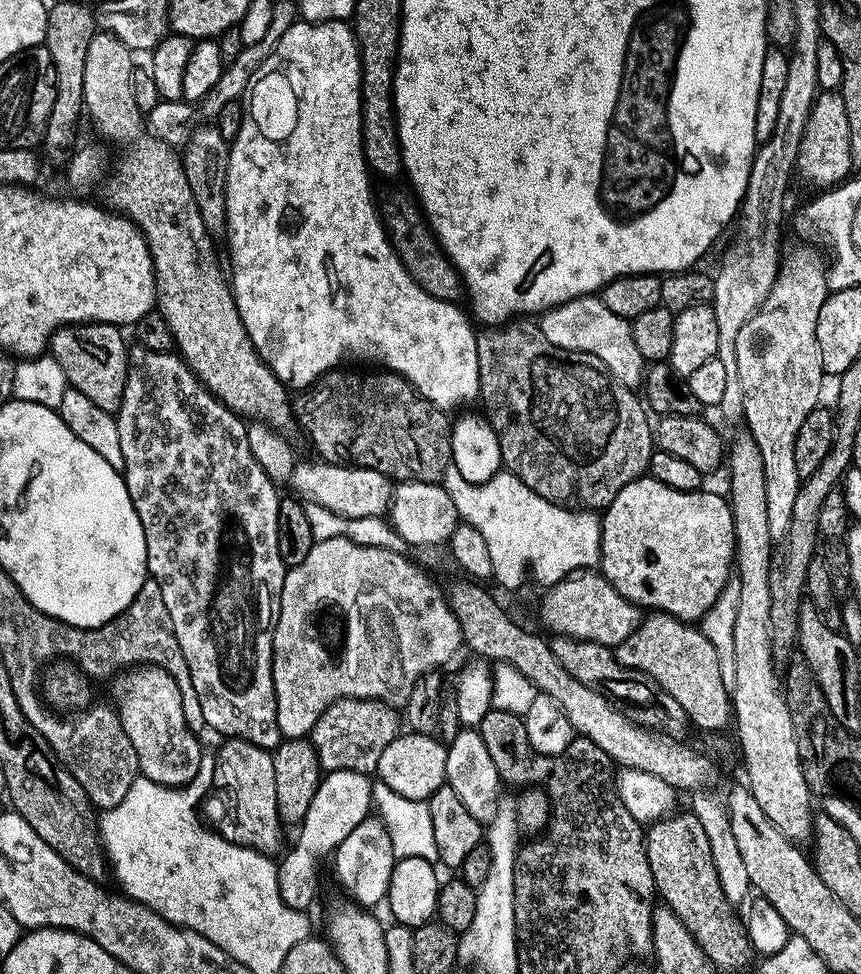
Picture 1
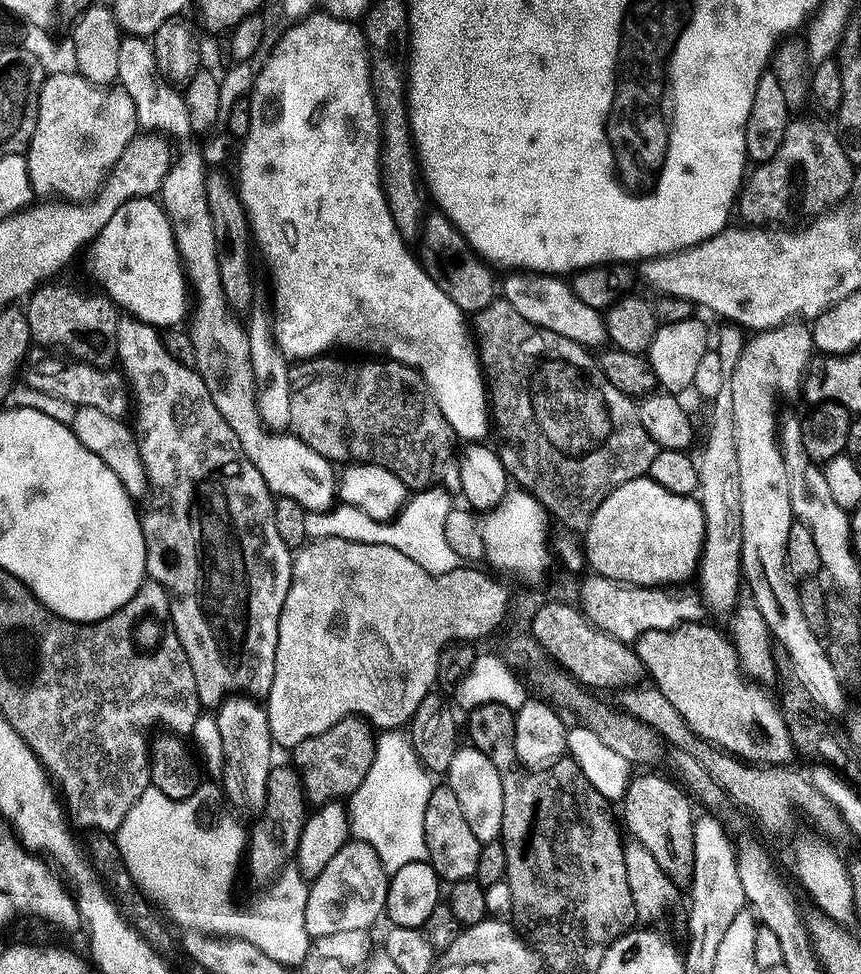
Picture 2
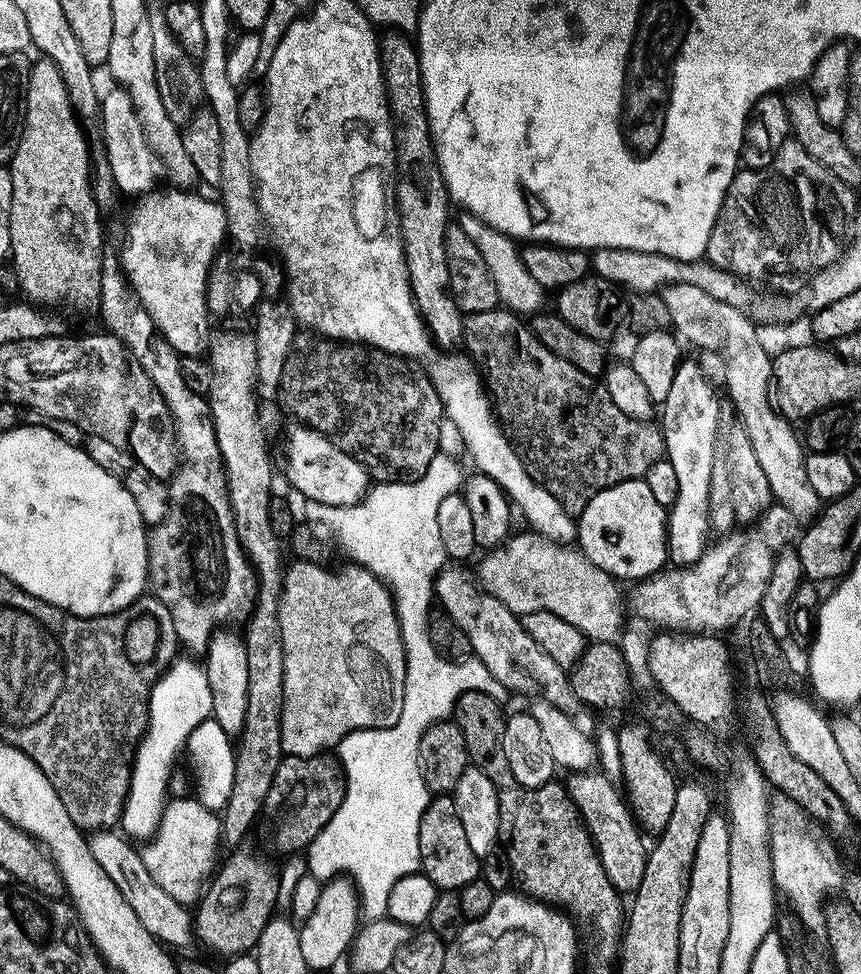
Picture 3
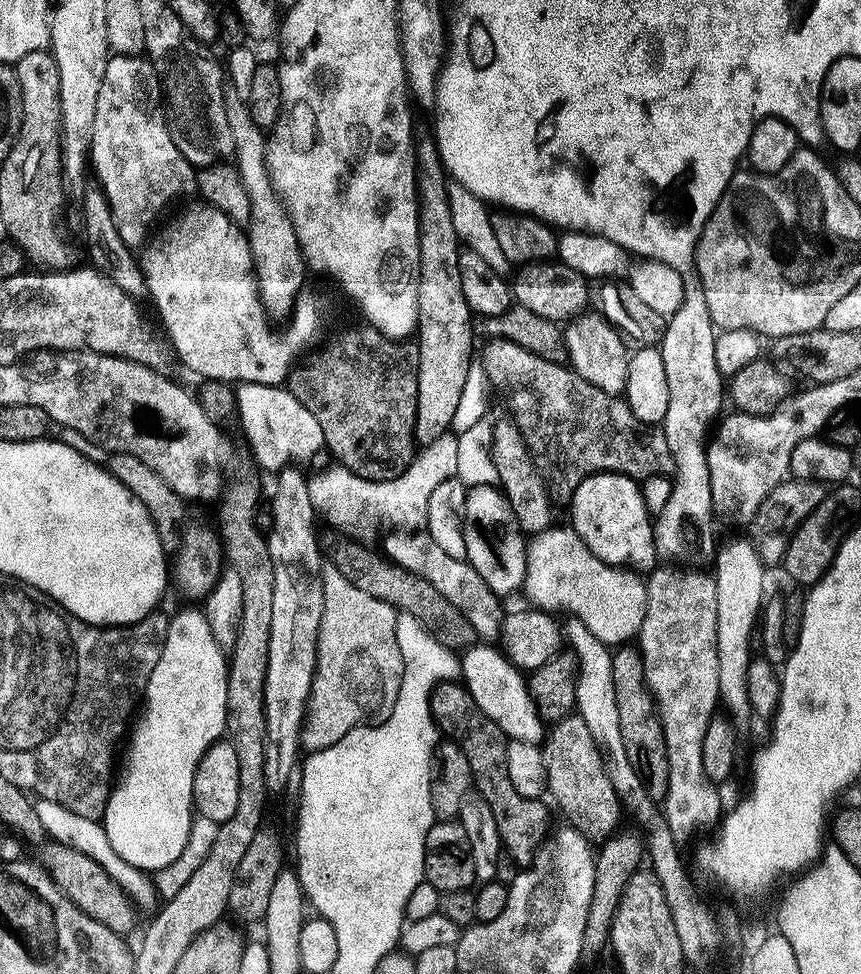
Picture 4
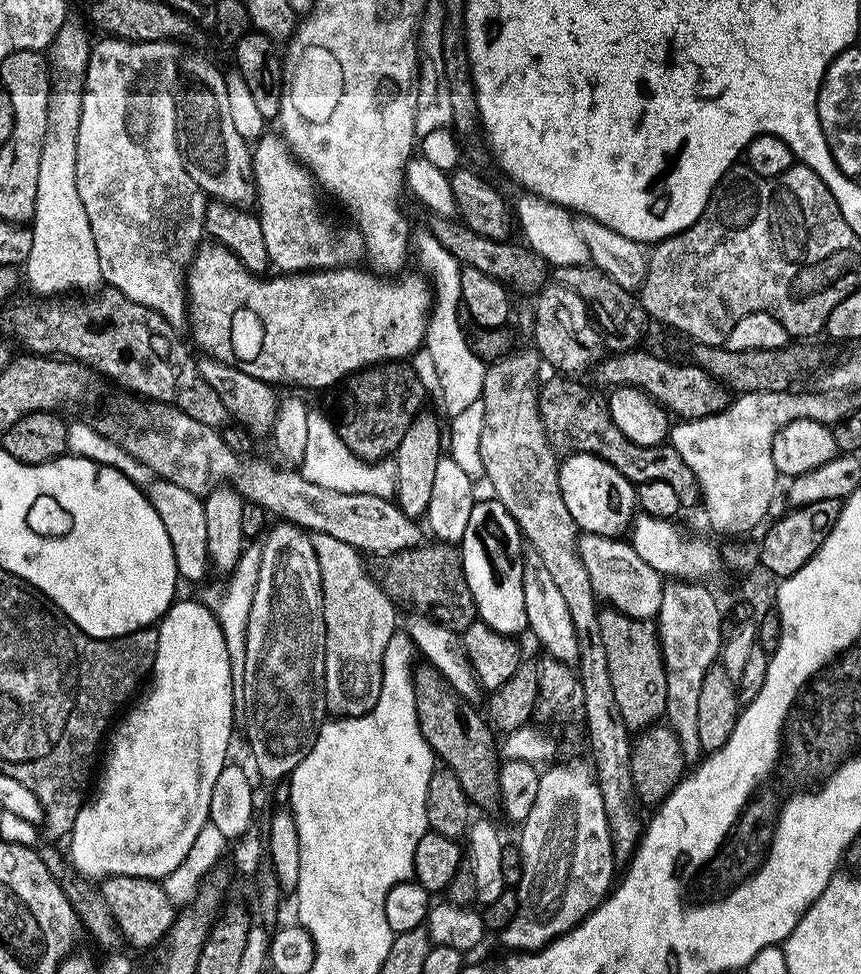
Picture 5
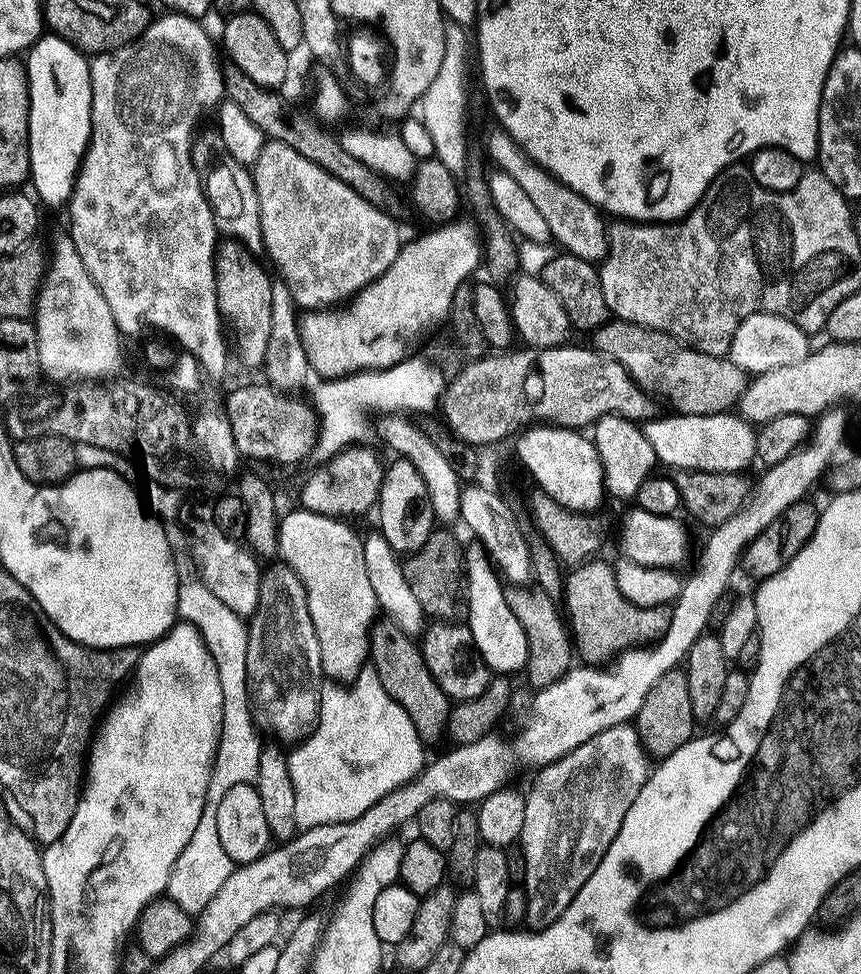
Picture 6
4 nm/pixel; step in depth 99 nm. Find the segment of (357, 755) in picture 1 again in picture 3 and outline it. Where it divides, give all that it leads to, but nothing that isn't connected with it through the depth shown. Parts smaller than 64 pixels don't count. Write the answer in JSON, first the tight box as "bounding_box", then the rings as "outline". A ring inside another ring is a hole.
{"bounding_box":[263,754,345,856],"outline":[[[321,754],[310,759],[283,757],[263,811],[275,824],[275,848],[285,856],[307,851],[341,808],[345,787],[343,769],[333,755]]]}

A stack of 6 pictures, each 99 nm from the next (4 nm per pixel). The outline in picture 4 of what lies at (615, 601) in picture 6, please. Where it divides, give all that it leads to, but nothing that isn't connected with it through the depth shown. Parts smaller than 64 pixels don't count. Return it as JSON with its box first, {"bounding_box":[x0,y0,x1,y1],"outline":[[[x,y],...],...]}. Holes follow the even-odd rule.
{"bounding_box":[613,646,670,801],"outline":[[[632,646],[621,647],[613,655],[613,670],[614,690],[617,692],[618,700],[619,725],[622,726],[622,737],[626,746],[627,757],[633,763],[634,770],[640,773],[654,801],[663,801],[668,795],[670,762],[666,754],[664,727],[660,722],[660,714],[656,711],[656,702],[652,699],[652,691],[644,682],[644,663],[641,662],[639,651]]]}

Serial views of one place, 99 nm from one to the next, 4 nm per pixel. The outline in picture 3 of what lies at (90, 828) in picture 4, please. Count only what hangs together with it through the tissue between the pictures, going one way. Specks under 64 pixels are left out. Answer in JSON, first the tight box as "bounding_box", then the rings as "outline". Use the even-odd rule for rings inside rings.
{"bounding_box":[89,830,195,948],"outline":[[[109,830],[95,833],[89,839],[91,853],[107,877],[117,886],[123,898],[132,907],[134,914],[138,915],[142,926],[150,931],[152,937],[165,947],[186,948],[195,943],[195,921],[193,913],[182,903],[170,897],[164,889],[160,888],[150,875],[142,858],[141,851],[123,835]]]}

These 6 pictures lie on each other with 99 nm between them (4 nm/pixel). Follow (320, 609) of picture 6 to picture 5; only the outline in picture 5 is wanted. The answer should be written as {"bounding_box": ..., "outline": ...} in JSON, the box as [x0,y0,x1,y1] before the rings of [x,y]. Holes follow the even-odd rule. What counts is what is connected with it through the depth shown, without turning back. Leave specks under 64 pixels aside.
{"bounding_box":[315,536,398,718],"outline":[[[320,536],[315,543],[321,562],[328,631],[325,646],[327,707],[348,718],[365,716],[375,710],[382,698],[384,660],[390,638],[394,638],[398,631],[398,608],[373,579],[373,573],[364,572],[365,557],[359,551],[328,536]]]}

